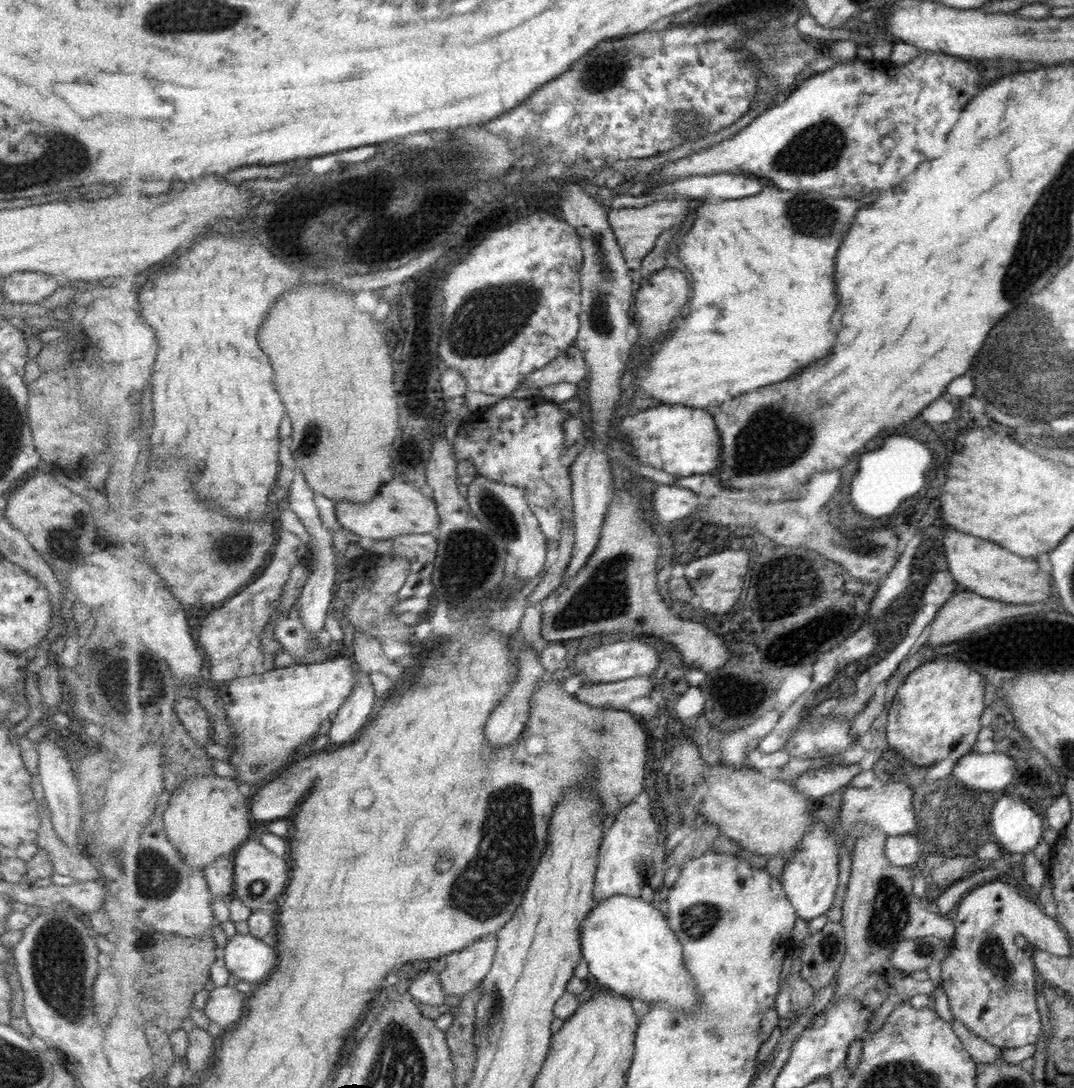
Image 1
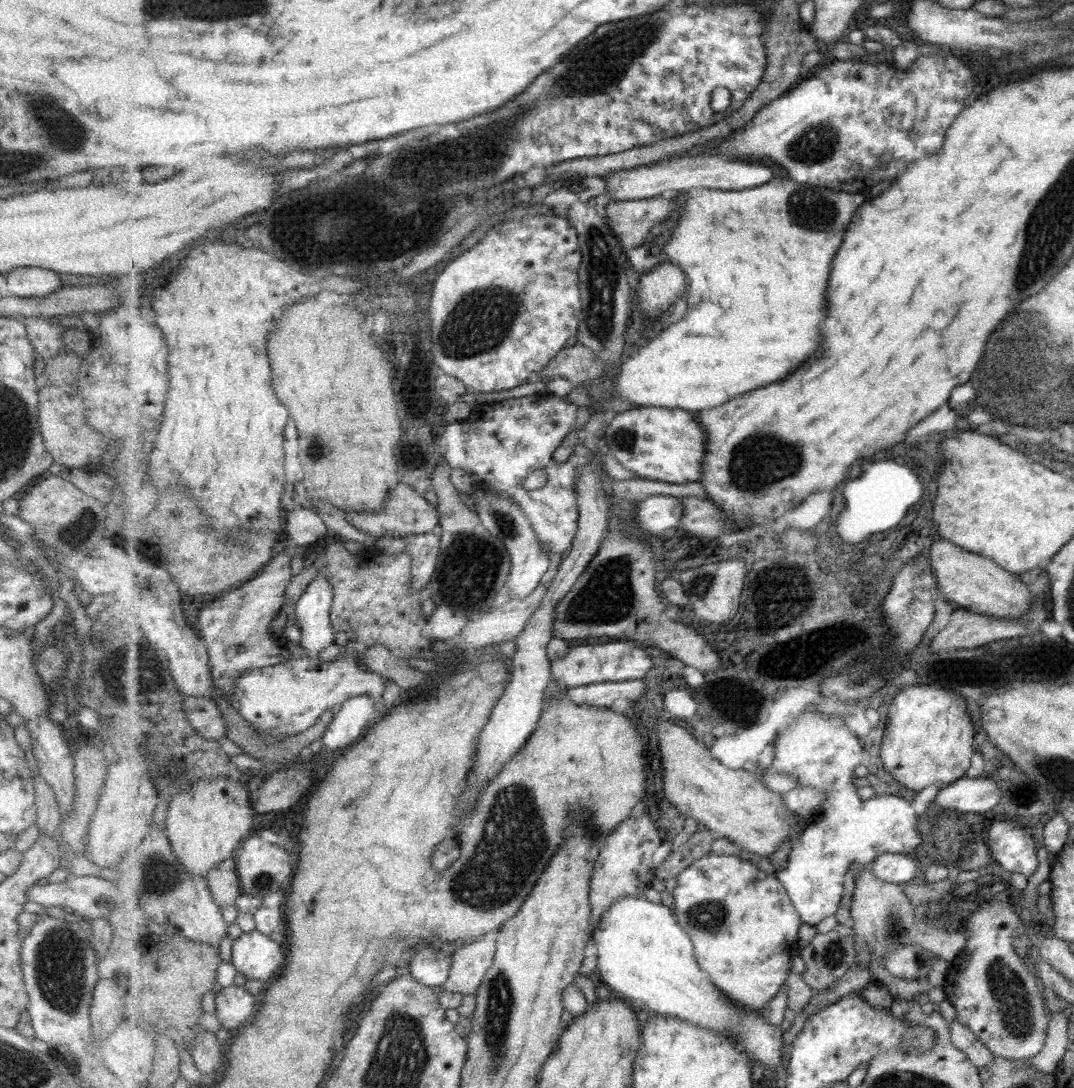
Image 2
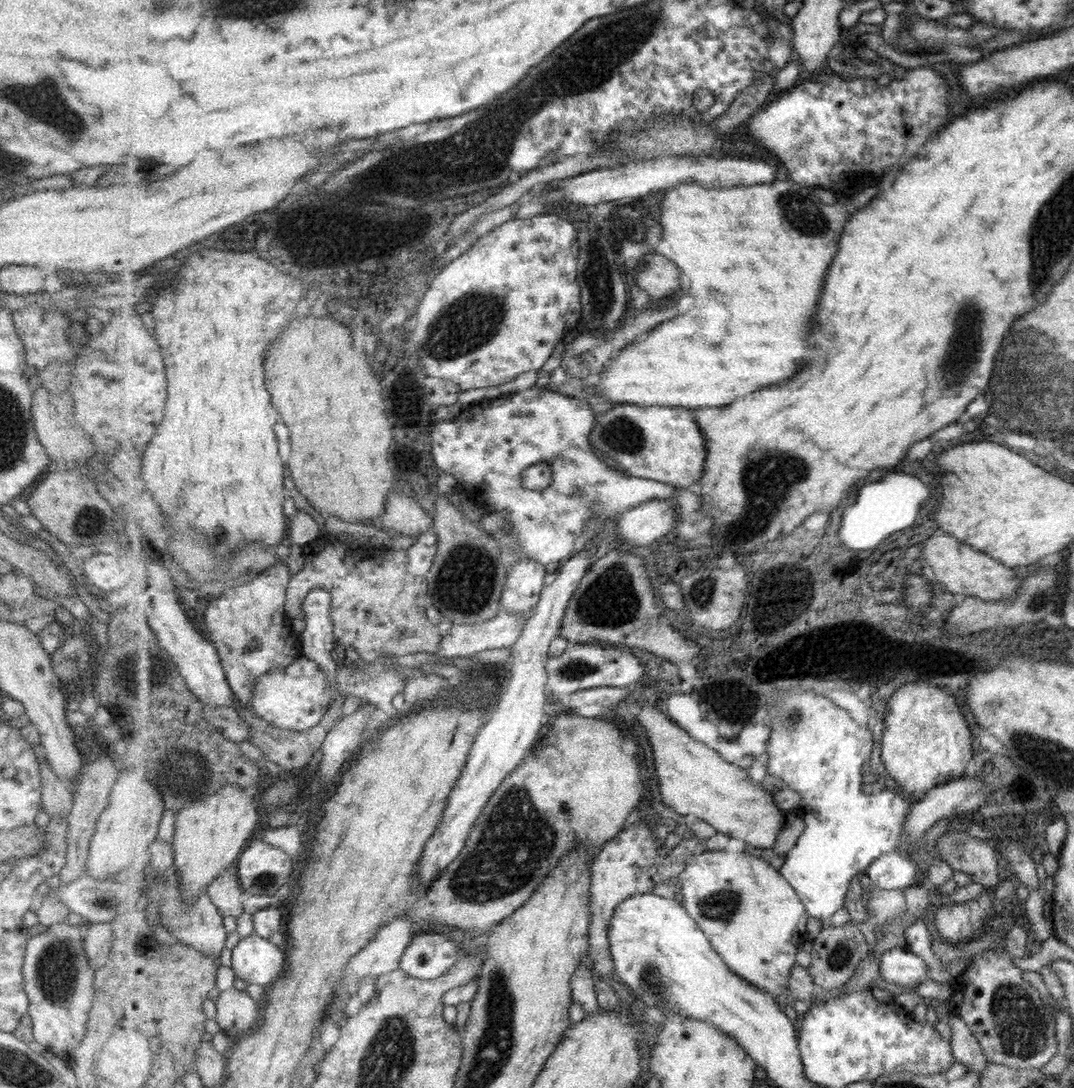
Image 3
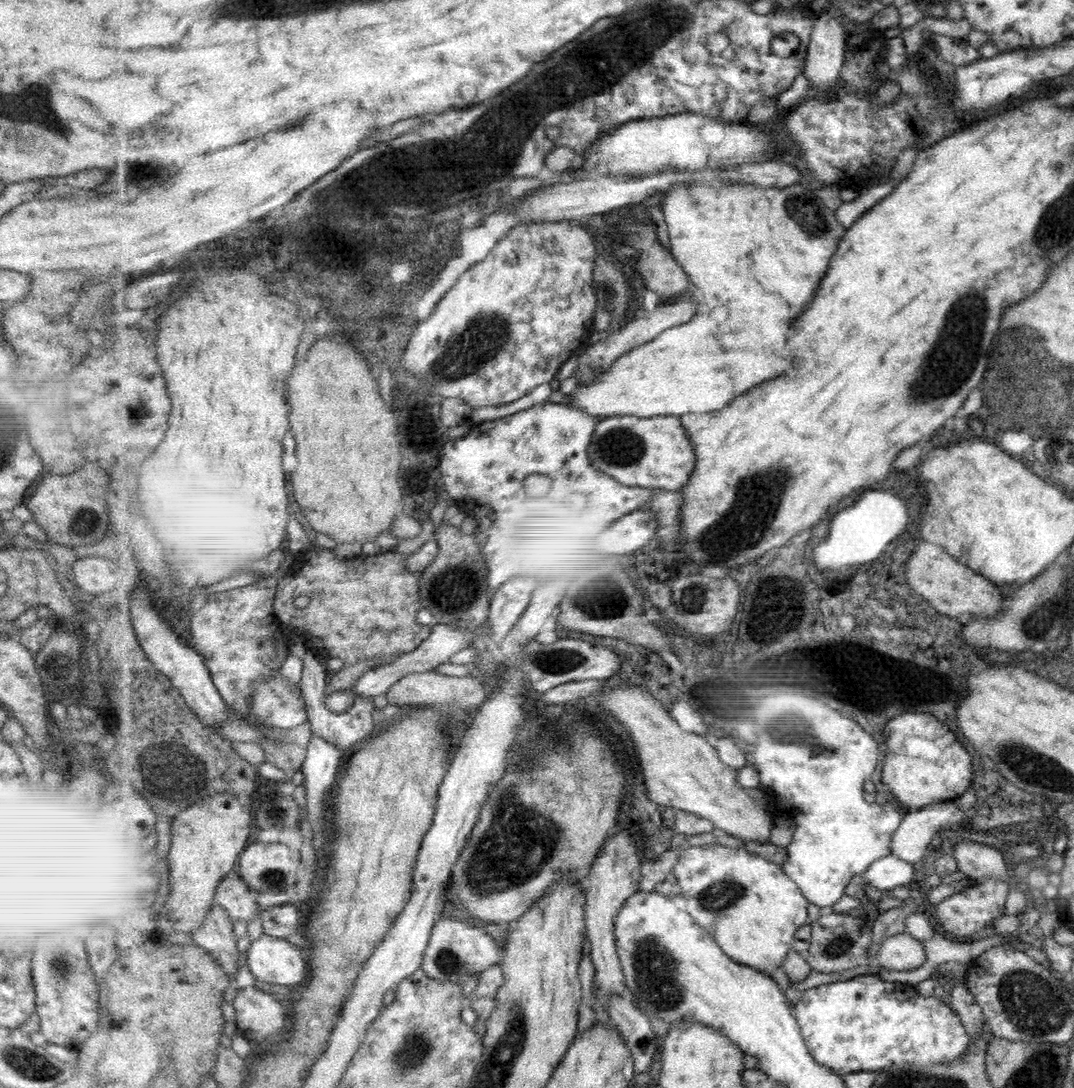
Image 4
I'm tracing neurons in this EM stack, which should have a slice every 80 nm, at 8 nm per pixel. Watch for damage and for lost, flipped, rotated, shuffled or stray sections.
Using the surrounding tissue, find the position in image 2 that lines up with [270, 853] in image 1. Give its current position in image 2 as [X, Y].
[272, 846]

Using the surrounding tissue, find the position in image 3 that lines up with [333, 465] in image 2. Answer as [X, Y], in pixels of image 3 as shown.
[323, 463]

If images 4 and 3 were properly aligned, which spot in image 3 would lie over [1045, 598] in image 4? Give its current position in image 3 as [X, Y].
[1050, 575]

